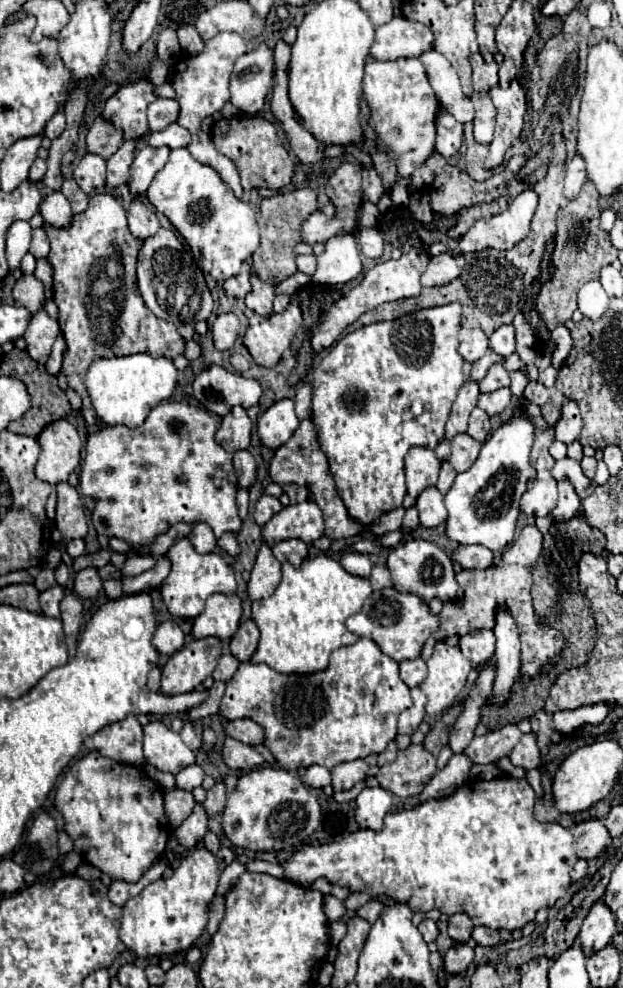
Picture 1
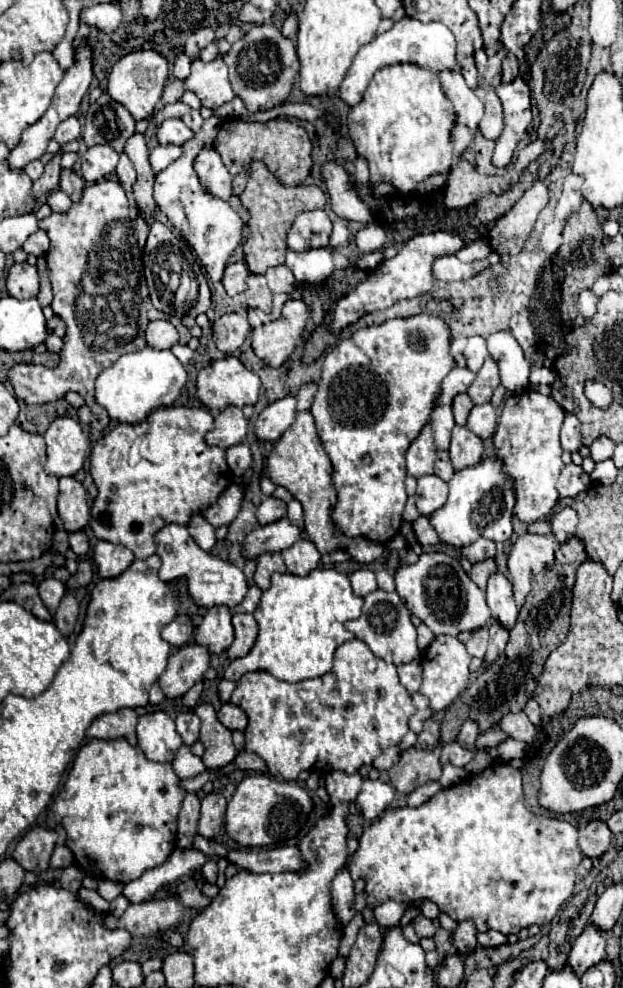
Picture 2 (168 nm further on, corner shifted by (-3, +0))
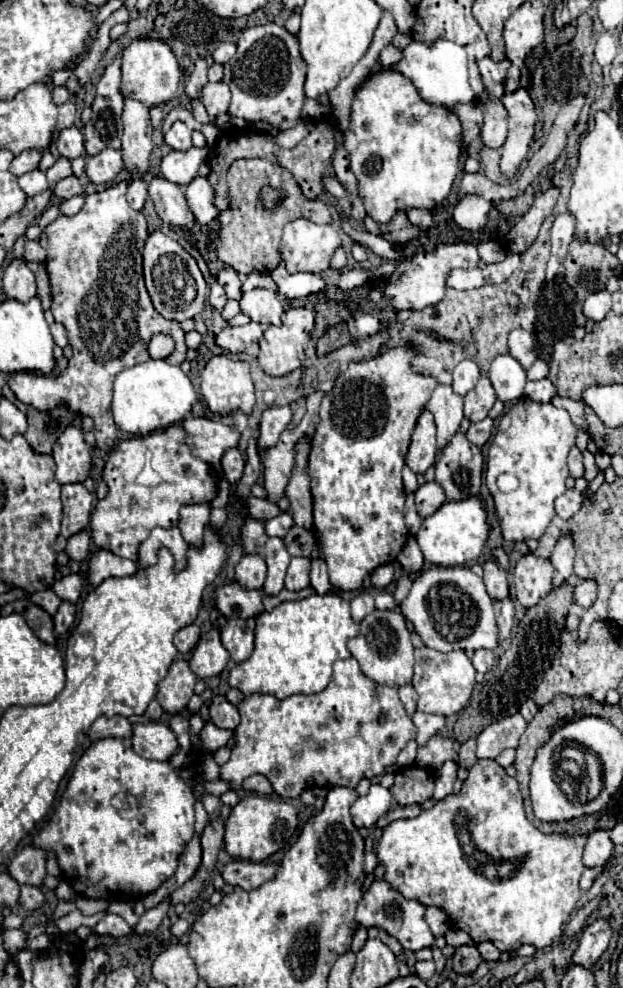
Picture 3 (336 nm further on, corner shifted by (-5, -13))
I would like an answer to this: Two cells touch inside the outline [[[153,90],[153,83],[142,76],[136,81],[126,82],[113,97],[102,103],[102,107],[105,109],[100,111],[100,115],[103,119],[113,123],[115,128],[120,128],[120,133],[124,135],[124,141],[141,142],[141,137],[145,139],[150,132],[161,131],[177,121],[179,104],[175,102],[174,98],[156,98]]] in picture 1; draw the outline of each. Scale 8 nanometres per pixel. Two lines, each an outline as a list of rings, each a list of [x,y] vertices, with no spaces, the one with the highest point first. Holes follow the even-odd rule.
[[[142,76],[136,81],[126,82],[113,97],[102,103],[105,109],[100,115],[115,128],[120,128],[124,141],[141,142],[141,137],[145,139],[149,134],[146,109],[156,98],[153,90],[153,83]]]
[[[155,98],[146,109],[148,132],[161,131],[177,121],[179,104],[174,98]]]

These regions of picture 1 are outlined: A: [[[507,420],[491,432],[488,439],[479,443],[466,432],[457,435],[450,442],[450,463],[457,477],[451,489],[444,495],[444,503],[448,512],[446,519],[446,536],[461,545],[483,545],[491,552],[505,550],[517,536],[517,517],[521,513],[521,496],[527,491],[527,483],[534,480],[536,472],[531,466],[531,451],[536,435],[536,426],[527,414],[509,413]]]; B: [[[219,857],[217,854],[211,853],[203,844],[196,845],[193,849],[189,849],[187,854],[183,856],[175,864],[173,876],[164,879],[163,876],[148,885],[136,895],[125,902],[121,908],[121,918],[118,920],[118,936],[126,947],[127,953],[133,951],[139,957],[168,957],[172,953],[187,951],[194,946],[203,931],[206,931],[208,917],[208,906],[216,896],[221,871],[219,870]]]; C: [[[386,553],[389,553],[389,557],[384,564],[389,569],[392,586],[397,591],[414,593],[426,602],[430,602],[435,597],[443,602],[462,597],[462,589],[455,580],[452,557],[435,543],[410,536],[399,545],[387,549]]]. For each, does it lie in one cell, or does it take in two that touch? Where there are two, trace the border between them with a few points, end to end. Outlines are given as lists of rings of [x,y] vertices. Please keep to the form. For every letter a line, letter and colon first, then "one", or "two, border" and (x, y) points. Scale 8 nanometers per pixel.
A: two, border (482, 443), (480, 451), (472, 464), (466, 470), (457, 474)
B: one
C: one

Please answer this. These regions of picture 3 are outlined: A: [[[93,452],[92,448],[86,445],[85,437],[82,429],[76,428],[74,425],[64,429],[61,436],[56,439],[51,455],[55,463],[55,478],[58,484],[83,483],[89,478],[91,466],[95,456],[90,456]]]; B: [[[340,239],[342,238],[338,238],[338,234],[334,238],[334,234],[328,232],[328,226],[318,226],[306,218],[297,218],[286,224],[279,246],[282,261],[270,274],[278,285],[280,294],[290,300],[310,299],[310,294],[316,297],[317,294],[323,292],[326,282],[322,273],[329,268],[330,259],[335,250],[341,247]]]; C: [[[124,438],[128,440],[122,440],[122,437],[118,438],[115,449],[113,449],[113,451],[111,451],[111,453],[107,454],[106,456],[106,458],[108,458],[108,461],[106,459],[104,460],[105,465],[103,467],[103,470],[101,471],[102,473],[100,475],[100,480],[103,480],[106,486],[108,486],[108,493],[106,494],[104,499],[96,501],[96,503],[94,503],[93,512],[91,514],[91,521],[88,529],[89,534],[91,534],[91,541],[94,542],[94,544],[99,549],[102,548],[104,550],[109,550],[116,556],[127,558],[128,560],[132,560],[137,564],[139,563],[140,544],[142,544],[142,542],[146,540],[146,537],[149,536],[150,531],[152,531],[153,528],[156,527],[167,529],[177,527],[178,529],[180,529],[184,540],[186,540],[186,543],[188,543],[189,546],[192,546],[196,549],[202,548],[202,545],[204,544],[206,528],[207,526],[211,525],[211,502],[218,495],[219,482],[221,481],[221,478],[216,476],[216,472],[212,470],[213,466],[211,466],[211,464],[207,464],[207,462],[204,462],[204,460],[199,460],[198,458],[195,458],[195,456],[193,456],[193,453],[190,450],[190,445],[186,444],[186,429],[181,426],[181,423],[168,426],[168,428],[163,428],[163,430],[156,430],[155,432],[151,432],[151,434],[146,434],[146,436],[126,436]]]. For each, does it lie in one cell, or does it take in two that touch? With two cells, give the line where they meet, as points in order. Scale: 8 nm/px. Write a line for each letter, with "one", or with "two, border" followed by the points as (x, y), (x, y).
A: one
B: two, border (282, 260), (291, 272), (314, 271), (321, 273)
C: two, border (210, 503), (200, 502), (185, 505), (179, 512), (177, 526)

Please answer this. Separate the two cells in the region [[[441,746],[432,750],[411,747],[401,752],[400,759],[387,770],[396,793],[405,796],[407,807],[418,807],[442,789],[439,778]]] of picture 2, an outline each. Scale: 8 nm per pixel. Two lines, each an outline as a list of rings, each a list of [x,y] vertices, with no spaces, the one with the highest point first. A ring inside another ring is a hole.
[[[441,746],[432,750],[411,747],[401,752],[397,763],[387,770],[396,793],[407,796],[426,782],[439,780],[443,768],[440,755]]]
[[[439,780],[436,781],[428,781],[425,785],[421,785],[416,788],[416,790],[409,793],[409,795],[405,796],[404,803],[407,807],[418,807],[422,805],[422,803],[427,802],[428,799],[431,799],[437,791],[440,791],[442,786],[440,786]]]

